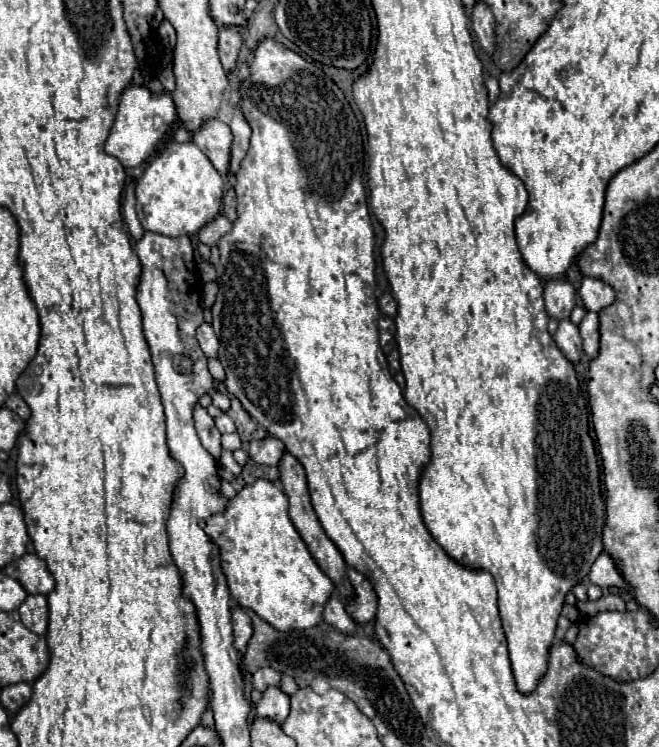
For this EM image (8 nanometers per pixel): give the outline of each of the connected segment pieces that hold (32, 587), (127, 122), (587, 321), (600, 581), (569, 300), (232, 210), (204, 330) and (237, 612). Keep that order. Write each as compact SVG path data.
M26 554L2 568L6 576L12 576L18 580L28 594L50 594L54 588L54 578L48 572L44 560L40 560L36 554Z
M128 86L120 96L120 108L114 120L114 126L108 134L104 150L118 158L124 168L140 166L148 156L154 154L158 142L166 136L168 128L174 124L174 102L168 92L154 94L144 86Z
M586 312L582 318L580 326L580 336L584 340L584 352L588 358L594 358L598 354L598 344L600 344L600 332L598 332L598 314L596 312Z
M602 552L598 556L598 560L592 564L588 580L592 584L600 586L600 588L604 588L604 586L618 586L618 588L626 588L628 590L624 578L620 576L620 572L616 568L616 562L606 552Z
M548 280L544 286L544 302L550 318L566 320L574 308L574 288L568 280Z
M232 188L224 194L224 216L228 216L228 220L232 222L236 220L236 196Z
M202 324L198 328L196 340L200 342L200 348L206 354L206 358L216 358L216 354L218 354L218 338L216 338L216 334L214 334L210 324Z
M238 606L232 608L232 626L234 626L234 648L244 652L248 646L248 640L252 638L252 620Z

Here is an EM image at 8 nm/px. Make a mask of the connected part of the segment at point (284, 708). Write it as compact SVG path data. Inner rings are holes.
M266 688L262 700L256 704L256 712L262 718L270 718L282 724L290 712L290 696L284 694L280 688Z

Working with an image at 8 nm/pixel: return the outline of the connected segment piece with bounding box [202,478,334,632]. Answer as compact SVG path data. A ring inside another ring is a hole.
M260 478L244 486L224 512L210 516L202 528L220 546L230 596L242 608L254 610L280 632L306 630L322 622L322 610L334 584L310 556L288 516L288 498L274 482Z

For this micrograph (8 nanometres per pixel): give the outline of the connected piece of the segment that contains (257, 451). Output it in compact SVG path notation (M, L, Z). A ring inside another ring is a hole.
M266 436L262 440L252 440L248 444L248 456L256 464L276 466L280 462L282 454L284 454L284 444L278 438L272 438L272 436Z

